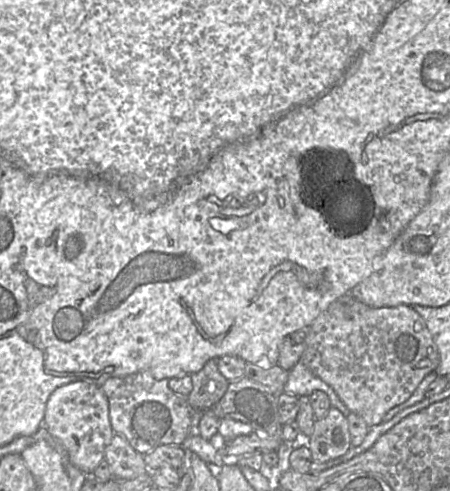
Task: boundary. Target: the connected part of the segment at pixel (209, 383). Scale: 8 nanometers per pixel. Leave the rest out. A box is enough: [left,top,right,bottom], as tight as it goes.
[187,358,229,413]

